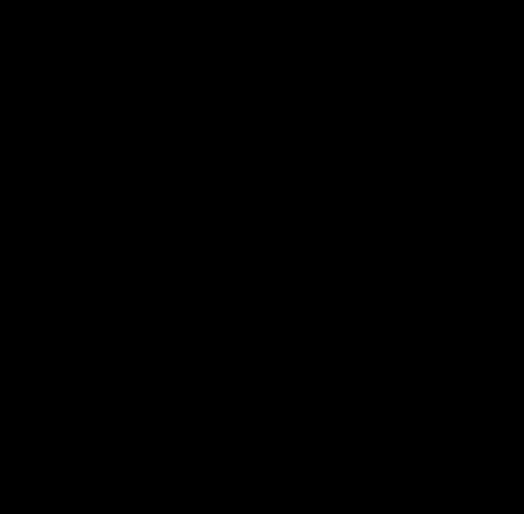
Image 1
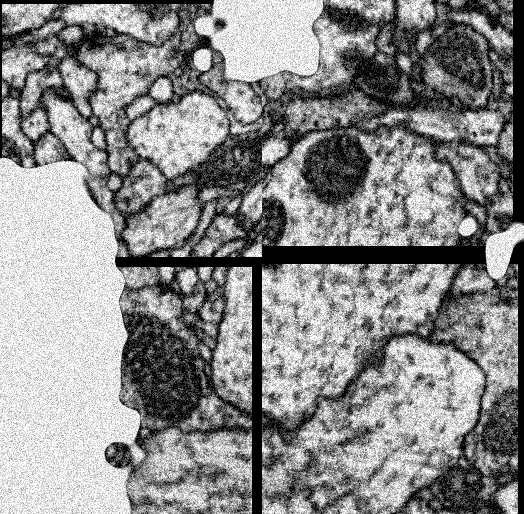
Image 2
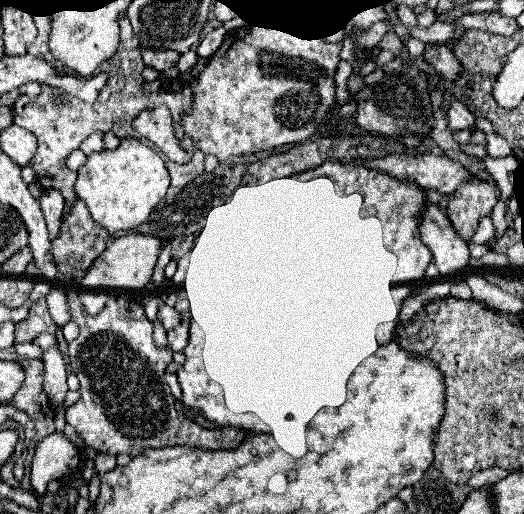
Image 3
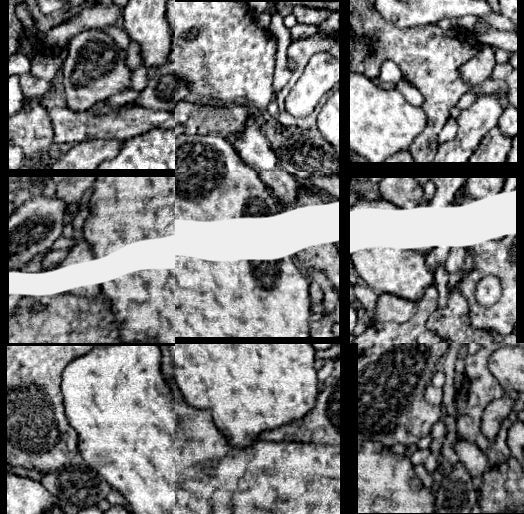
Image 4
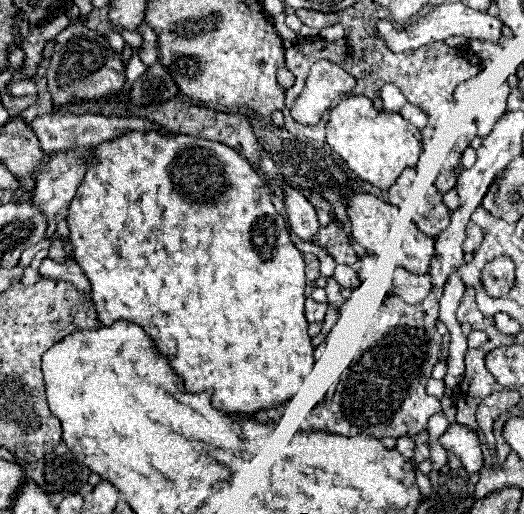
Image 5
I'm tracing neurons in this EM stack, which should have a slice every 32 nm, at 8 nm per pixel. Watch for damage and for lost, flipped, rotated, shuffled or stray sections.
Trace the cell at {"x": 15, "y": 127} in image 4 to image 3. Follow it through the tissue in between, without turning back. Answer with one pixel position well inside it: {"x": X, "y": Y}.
{"x": 466, "y": 206}

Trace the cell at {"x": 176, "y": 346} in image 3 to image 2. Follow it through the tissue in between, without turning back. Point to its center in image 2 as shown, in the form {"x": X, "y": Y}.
{"x": 211, "y": 312}

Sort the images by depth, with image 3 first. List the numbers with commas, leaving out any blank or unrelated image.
3, 5, 2, 4

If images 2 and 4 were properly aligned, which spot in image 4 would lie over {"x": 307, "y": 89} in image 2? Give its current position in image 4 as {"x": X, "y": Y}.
{"x": 228, "y": 101}

